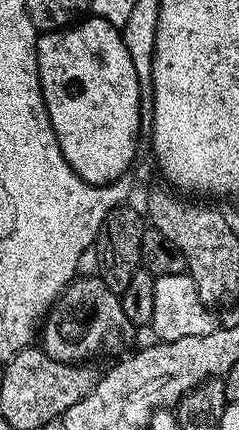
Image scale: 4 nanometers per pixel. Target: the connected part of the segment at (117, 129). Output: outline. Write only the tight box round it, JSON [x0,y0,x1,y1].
[38,17,140,187]

